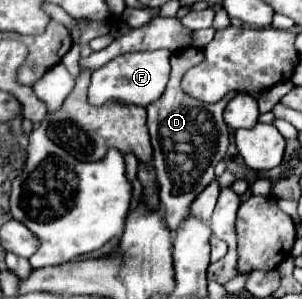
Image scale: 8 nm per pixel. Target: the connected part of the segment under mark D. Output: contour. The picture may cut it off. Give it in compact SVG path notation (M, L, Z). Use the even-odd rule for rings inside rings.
M189 47L173 53L171 57L171 79L167 83L165 93L147 107L147 125L151 133L153 147L153 165L159 179L159 199L161 207L165 207L165 215L169 215L169 227L173 227L173 235L177 225L185 221L189 207L197 193L201 193L213 179L213 167L225 157L229 147L229 131L223 121L225 105L238 93L228 93L219 103L203 103L181 91L181 77L187 69L203 61L203 51Z

